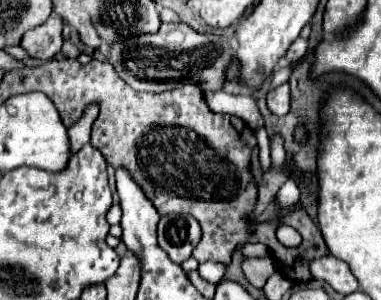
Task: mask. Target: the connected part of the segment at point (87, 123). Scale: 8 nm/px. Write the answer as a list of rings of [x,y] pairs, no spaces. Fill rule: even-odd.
[[[88,107],[88,111],[84,111],[80,123],[72,125],[68,129],[68,137],[70,137],[70,153],[74,155],[76,151],[80,151],[88,141],[90,141],[90,127],[96,119],[96,107]]]

